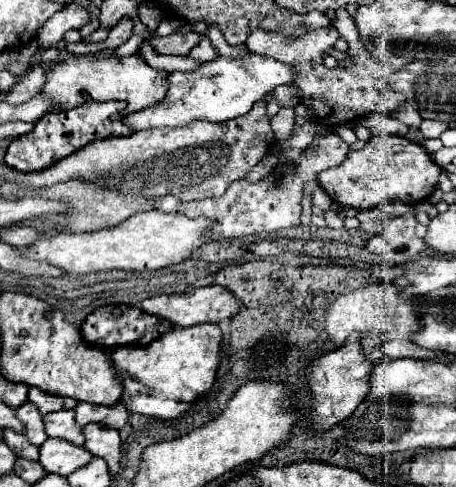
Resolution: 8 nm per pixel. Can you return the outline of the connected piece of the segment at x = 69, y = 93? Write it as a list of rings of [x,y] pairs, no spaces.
[[[71,55],[71,57],[65,57],[63,61],[53,63],[51,73],[47,75],[47,81],[41,89],[41,93],[45,93],[45,97],[53,97],[53,101],[57,101],[57,105],[61,105],[61,109],[73,109],[73,107],[83,105],[85,95],[89,95],[89,99],[93,99],[93,101],[111,101],[111,99],[127,101],[129,105],[127,105],[125,115],[161,103],[165,99],[167,91],[169,91],[167,73],[149,67],[141,55],[129,55],[129,57],[75,57],[75,55]]]

